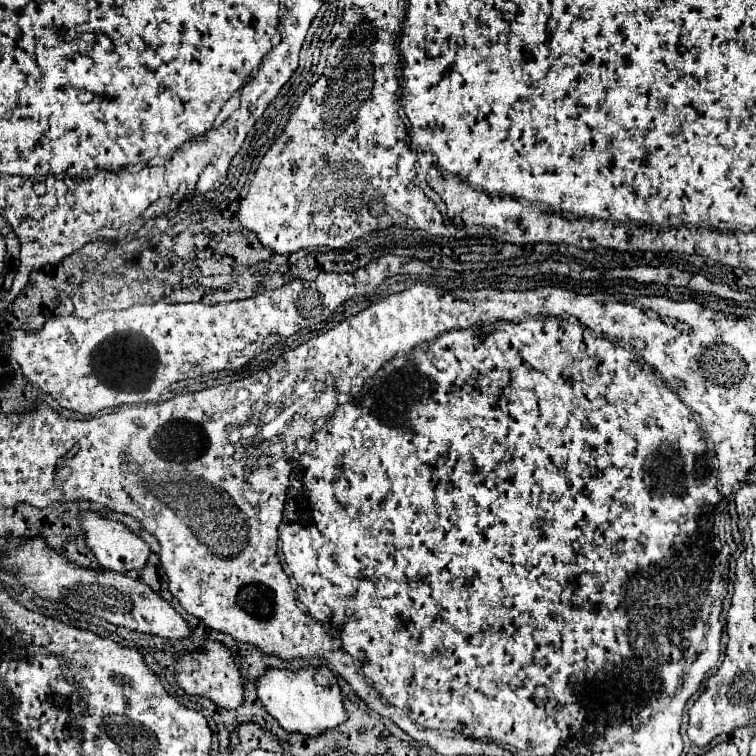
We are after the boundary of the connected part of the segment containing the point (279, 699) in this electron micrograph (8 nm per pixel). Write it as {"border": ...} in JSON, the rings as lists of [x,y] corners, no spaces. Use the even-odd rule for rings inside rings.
{"border":[[[327,666],[317,668],[267,668],[257,678],[257,696],[267,708],[267,712],[277,718],[277,722],[289,732],[305,732],[305,734],[321,734],[339,726],[347,714],[343,708],[343,696],[337,684],[337,678]]]}

